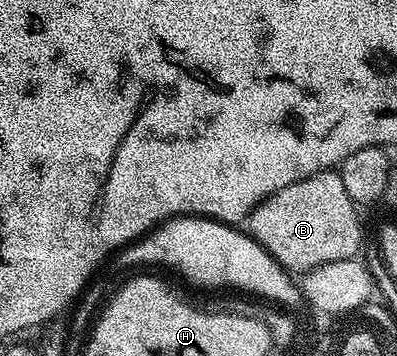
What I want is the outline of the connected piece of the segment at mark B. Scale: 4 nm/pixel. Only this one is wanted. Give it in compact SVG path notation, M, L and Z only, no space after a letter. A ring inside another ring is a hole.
M336 170L320 171L305 179L295 181L295 185L287 185L287 189L279 189L271 197L264 199L250 213L247 220L247 231L262 249L289 273L314 271L319 265L327 265L331 261L343 261L354 258L361 247L361 223L357 220L358 204L343 189L343 181Z

